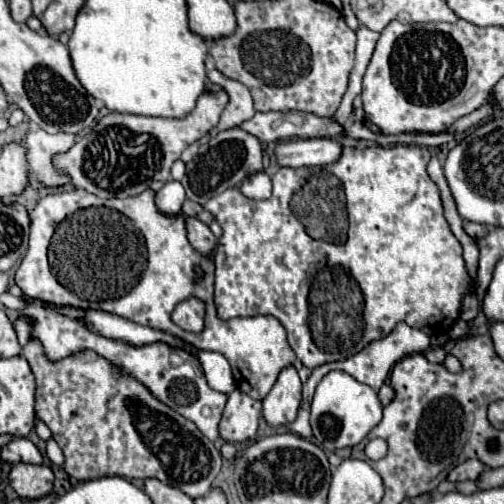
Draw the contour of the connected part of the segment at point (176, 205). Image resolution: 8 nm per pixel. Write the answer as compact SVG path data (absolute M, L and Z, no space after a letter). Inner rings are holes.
M167 181L155 193L155 205L165 215L177 215L185 203L185 189L179 181Z

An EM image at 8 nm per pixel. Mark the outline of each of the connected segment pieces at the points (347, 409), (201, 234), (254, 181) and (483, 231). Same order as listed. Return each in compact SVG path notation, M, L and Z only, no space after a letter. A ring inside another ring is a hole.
M331 371L319 381L311 403L311 427L313 437L321 443L323 449L335 451L343 447L355 447L371 433L373 427L379 425L381 417L383 405L377 393L369 385L363 385L357 379L353 379L349 373Z
M187 217L185 227L187 227L187 237L197 251L201 251L203 255L213 253L213 247L217 245L217 237L211 233L211 229L205 223L201 223L197 217Z
M259 171L247 177L241 183L241 193L249 199L269 199L271 197L271 179L265 171Z
M465 222L464 229L468 235L475 239L484 237L488 233L488 229L485 225L474 222Z

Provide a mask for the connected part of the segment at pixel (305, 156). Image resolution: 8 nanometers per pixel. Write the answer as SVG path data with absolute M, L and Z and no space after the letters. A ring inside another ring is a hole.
M285 139L275 145L279 167L311 167L337 161L341 145L335 139Z

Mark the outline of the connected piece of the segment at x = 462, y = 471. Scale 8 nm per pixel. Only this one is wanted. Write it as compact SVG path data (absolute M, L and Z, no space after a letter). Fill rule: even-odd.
M469 459L465 463L461 463L457 469L453 469L453 473L449 475L451 481L475 481L481 473L485 471L485 465L479 459Z

